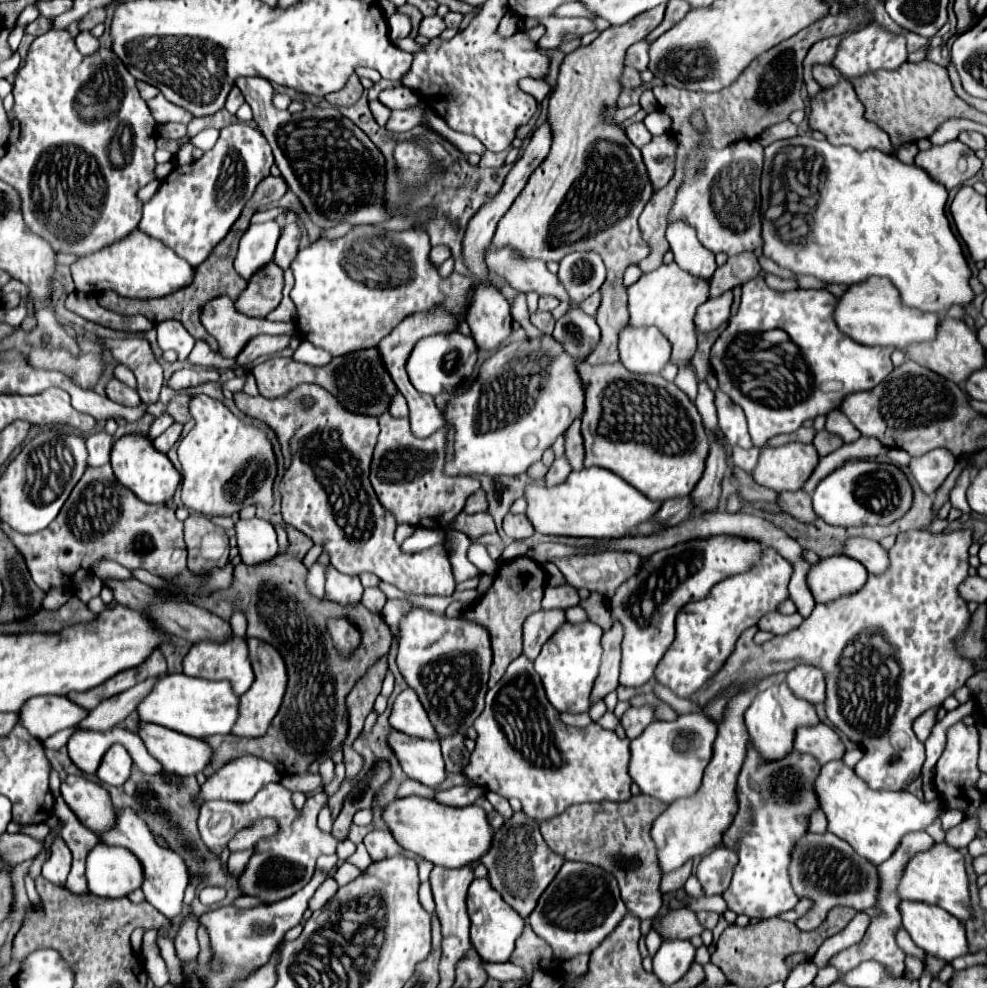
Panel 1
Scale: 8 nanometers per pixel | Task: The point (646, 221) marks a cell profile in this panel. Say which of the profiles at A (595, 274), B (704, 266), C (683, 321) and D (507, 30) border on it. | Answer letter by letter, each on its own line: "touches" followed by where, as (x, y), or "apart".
A: apart
B: touches (667, 238)
C: touches (653, 269)
D: apart

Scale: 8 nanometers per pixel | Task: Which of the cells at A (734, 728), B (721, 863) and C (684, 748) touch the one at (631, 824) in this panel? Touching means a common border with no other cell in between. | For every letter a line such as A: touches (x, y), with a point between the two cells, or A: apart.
A: touches (652, 841)
B: apart
C: touches (655, 797)

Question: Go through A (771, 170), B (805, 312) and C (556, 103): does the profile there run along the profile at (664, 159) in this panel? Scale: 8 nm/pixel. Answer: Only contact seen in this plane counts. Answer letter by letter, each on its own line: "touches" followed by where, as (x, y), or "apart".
A: apart
B: apart
C: touches (646, 170)

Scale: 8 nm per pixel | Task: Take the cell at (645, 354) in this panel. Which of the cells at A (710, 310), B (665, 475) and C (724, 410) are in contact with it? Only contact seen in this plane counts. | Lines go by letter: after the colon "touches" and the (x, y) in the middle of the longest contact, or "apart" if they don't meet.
A: apart
B: touches (636, 373)
C: apart

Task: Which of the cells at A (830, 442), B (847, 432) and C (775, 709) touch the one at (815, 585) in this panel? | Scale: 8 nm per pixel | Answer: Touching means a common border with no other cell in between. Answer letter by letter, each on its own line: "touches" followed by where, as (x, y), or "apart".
A: apart
B: apart
C: apart

